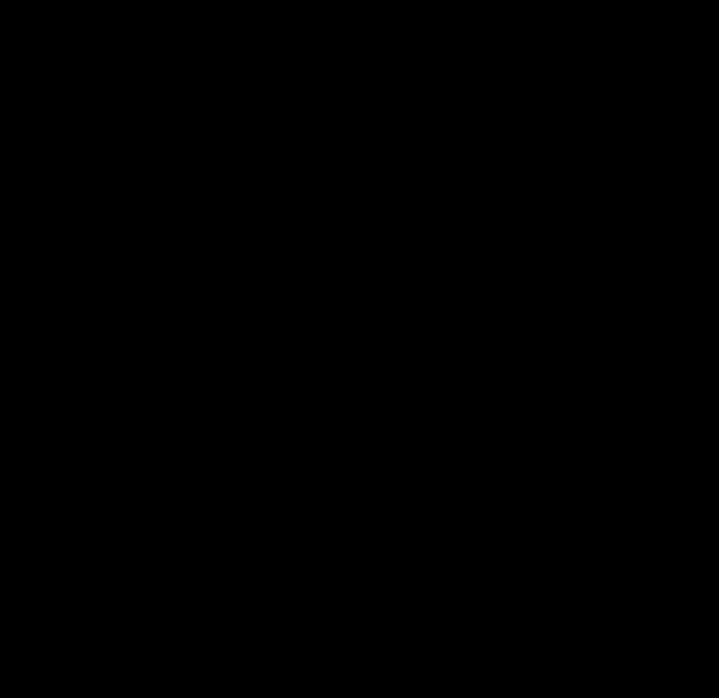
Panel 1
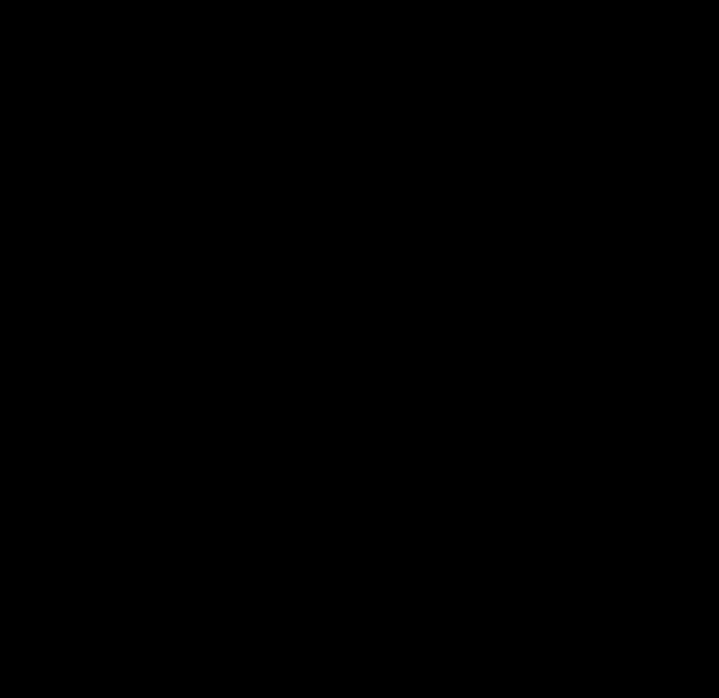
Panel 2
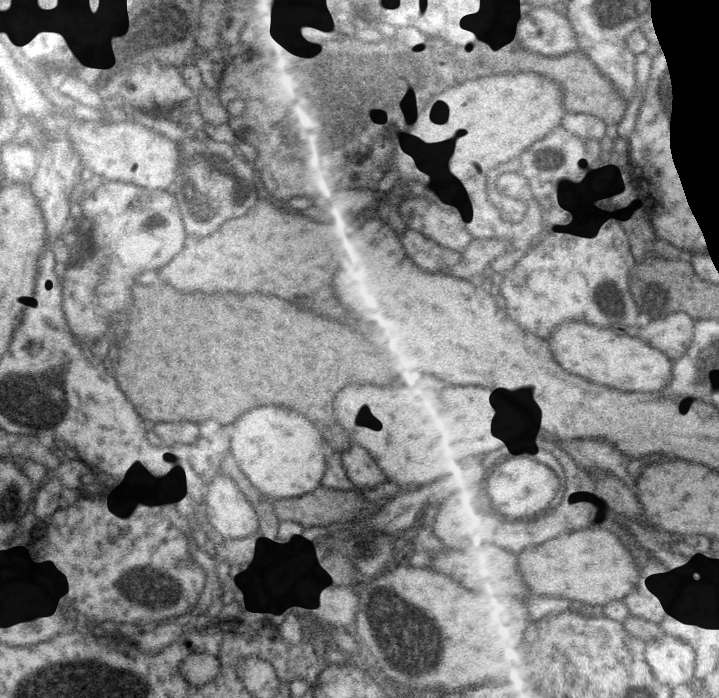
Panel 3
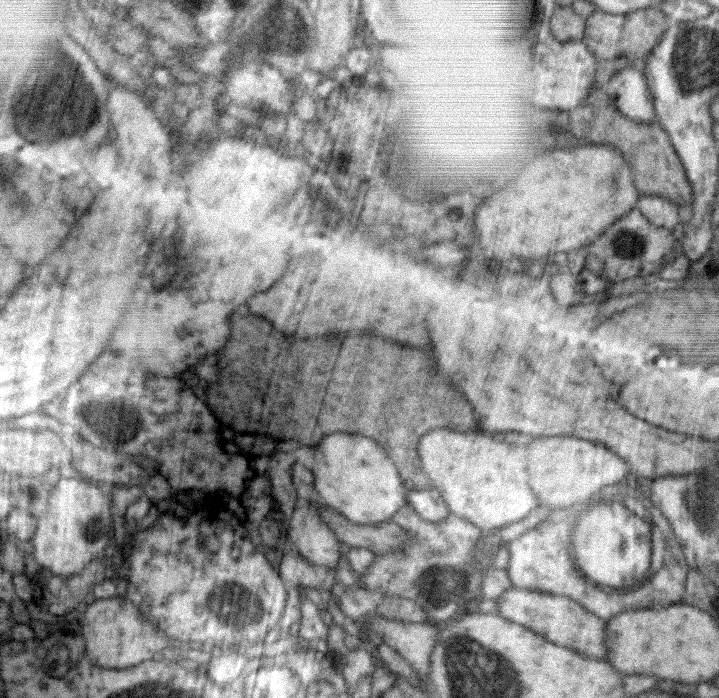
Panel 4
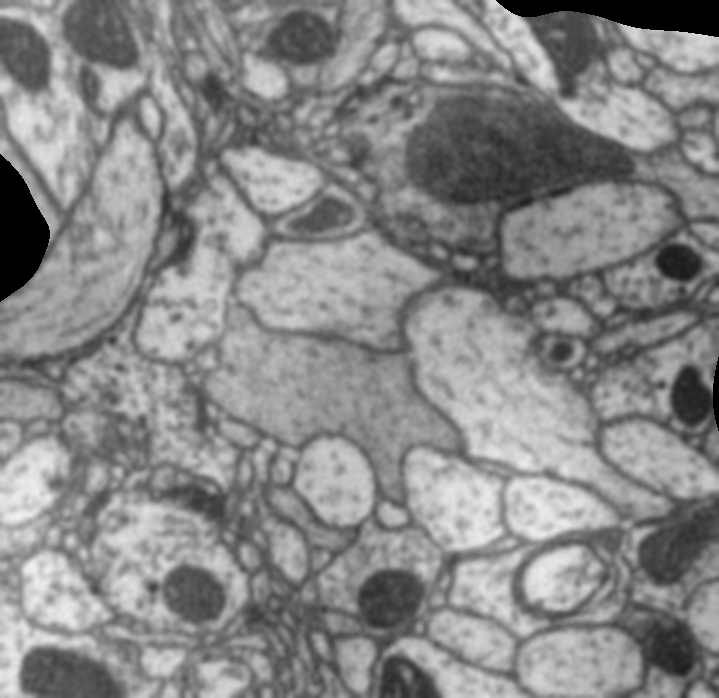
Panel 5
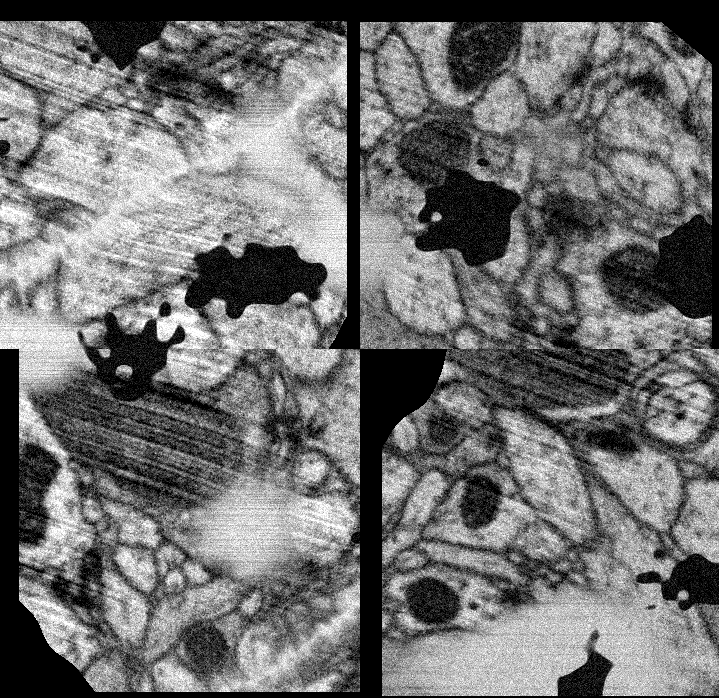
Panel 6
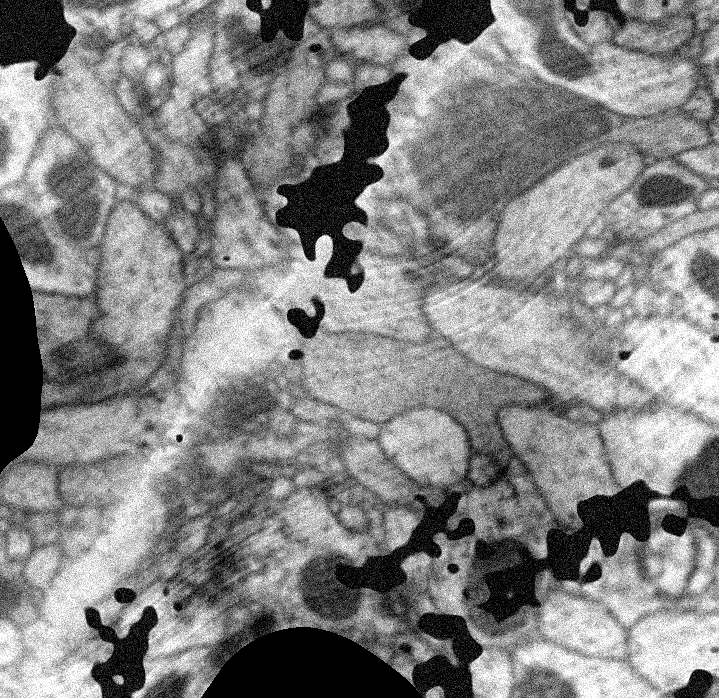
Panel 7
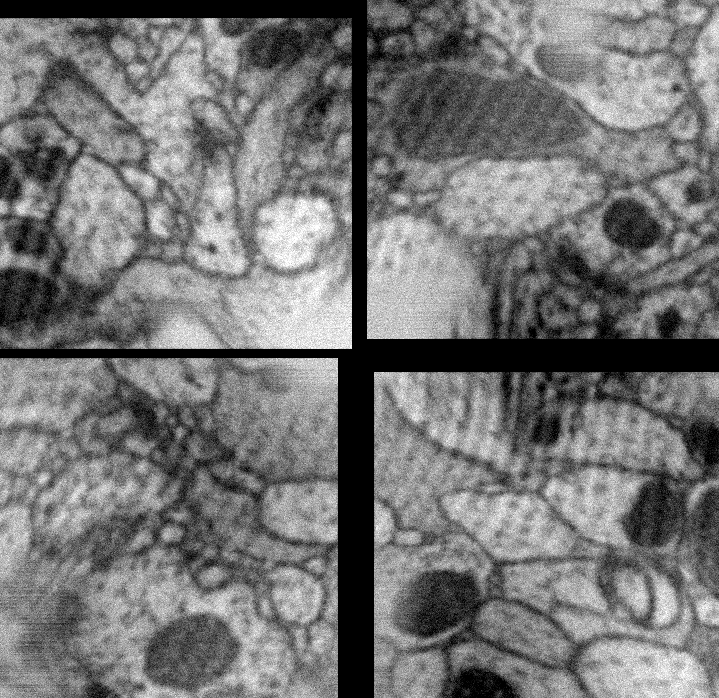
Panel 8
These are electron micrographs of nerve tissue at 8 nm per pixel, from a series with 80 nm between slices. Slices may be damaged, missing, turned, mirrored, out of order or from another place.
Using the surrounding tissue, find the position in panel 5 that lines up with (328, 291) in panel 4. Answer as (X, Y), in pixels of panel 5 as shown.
(309, 281)

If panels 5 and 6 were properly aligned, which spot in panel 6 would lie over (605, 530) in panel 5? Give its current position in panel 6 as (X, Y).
(621, 429)

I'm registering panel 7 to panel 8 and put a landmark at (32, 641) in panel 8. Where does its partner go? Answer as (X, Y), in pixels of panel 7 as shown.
(186, 598)

